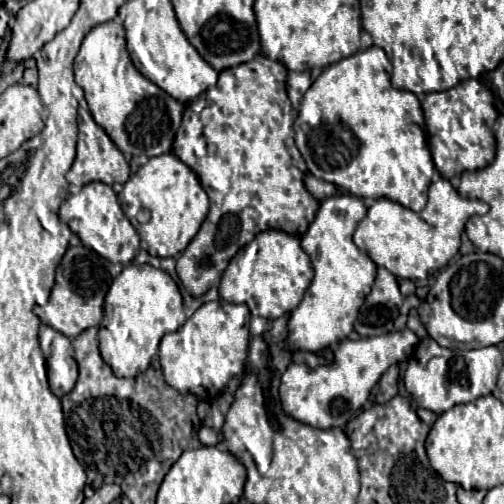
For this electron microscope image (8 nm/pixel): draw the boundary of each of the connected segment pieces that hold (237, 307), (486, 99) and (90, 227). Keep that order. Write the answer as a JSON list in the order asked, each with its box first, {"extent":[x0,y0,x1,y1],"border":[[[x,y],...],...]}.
[{"extent":[160,300,250,400],"border":[[[224,300],[202,304],[186,324],[167,334],[160,342],[160,364],[164,380],[180,392],[192,392],[202,400],[211,400],[222,393],[232,376],[242,374],[248,354],[248,318],[250,310],[244,304]]]},{"extent":[422,78,499,180],"border":[[[470,78],[450,90],[426,94],[422,100],[432,160],[446,180],[468,170],[482,170],[494,160],[496,140],[492,127],[499,113],[494,106],[494,95],[490,93],[479,79]]]},{"extent":[60,182,140,264],"border":[[[104,182],[86,184],[76,196],[68,196],[64,200],[64,204],[60,206],[60,218],[70,226],[72,232],[76,232],[80,236],[84,246],[92,248],[102,258],[106,258],[114,264],[116,262],[128,264],[134,260],[138,246],[140,246],[140,238],[138,238],[134,226],[124,216],[118,196],[112,190],[112,186],[108,186]]]}]

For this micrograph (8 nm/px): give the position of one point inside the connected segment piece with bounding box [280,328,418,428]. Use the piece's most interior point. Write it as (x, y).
(341, 388)

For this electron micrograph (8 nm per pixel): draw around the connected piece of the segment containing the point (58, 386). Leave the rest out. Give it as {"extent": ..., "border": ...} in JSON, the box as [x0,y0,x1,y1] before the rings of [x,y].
{"extent":[38,324,78,398],"border":[[[45,324],[40,325],[38,338],[44,358],[46,358],[50,390],[54,396],[62,398],[74,388],[76,378],[78,378],[76,360],[70,356],[72,352],[70,340]]]}

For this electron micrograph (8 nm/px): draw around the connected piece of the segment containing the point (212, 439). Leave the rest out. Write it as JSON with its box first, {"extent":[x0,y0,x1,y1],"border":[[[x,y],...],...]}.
{"extent":[198,426,219,446],"border":[[[201,426],[198,438],[203,446],[215,446],[219,441],[217,432],[207,426]]]}

